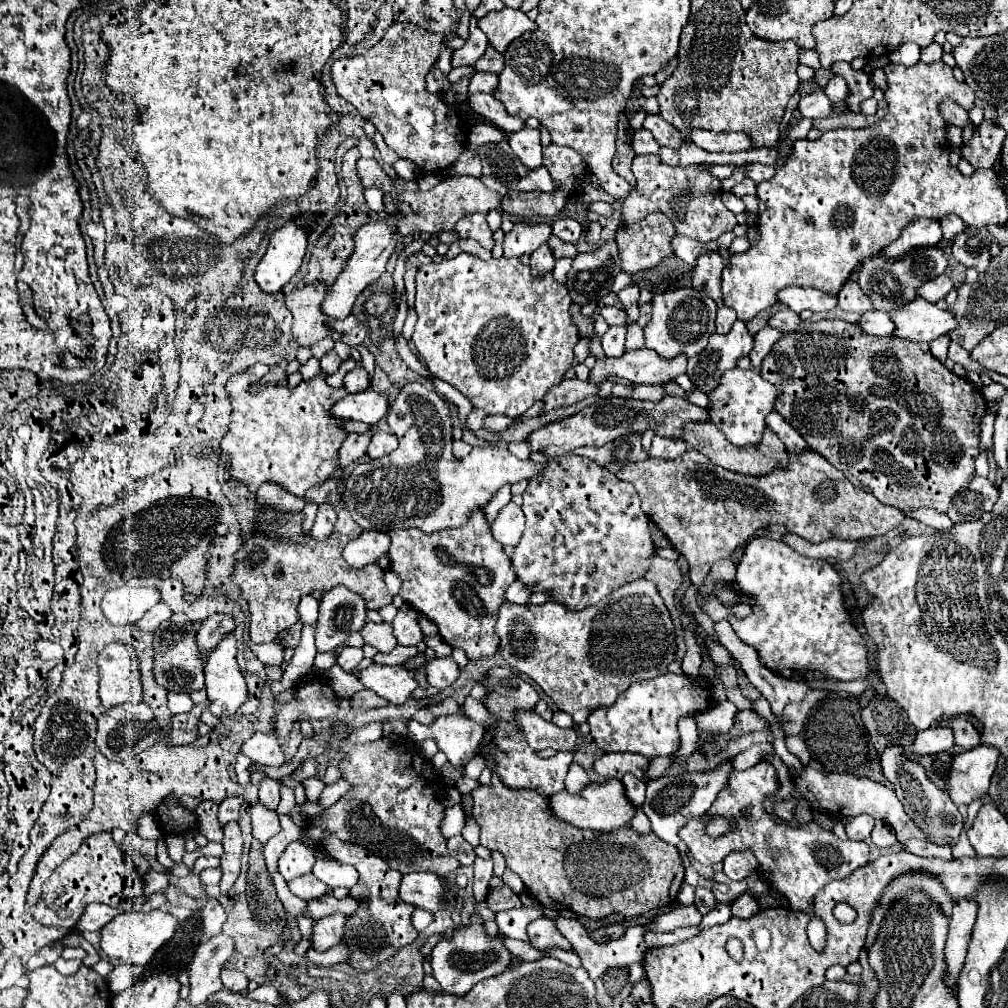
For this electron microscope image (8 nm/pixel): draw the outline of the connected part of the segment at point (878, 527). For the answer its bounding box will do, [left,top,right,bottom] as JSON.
[617,449,905,591]

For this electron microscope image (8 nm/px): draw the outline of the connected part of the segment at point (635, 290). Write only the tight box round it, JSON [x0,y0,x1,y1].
[617,285,639,309]

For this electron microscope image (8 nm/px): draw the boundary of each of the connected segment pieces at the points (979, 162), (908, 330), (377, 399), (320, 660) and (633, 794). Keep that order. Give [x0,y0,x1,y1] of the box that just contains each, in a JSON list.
[[963,121,1005,169],[891,299,957,343],[331,389,389,425],[313,651,337,673],[621,773,645,807]]

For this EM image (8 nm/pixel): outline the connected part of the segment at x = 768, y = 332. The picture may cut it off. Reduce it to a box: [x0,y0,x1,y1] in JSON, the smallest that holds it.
[749,325,783,367]

